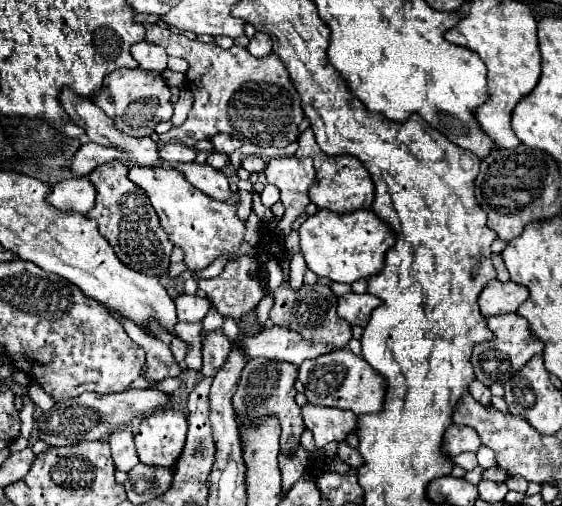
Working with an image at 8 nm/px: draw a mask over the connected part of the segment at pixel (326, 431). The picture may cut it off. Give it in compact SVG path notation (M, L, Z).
M303 407L305 427L315 437L315 447L323 449L331 441L345 441L349 433L357 431L357 415L333 407Z

